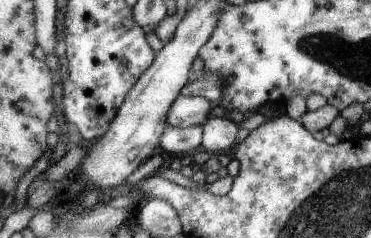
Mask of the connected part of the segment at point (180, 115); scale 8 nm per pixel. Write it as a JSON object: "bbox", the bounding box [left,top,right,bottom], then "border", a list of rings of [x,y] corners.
{"bbox":[168,96,217,128],"border":[[[179,96],[170,109],[168,123],[171,126],[188,128],[193,126],[203,127],[211,119],[211,111],[217,104],[210,102],[203,96]]]}

